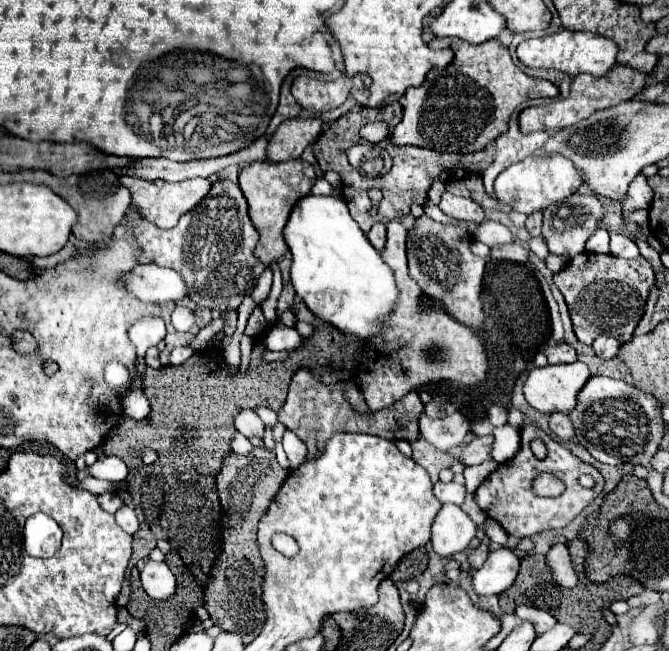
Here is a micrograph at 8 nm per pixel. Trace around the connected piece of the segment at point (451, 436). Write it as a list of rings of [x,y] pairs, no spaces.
[[[460,412],[440,420],[432,420],[426,414],[420,416],[422,438],[434,444],[442,452],[450,452],[452,448],[456,448],[464,440],[468,430],[470,430],[470,424]]]

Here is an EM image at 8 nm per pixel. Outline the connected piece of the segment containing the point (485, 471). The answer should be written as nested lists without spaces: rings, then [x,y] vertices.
[[[488,460],[488,462],[484,462],[482,466],[466,466],[466,470],[464,470],[466,490],[468,490],[468,492],[474,492],[474,490],[480,486],[480,482],[482,482],[488,474],[492,474],[492,472],[496,470],[496,466],[498,466],[496,460]]]

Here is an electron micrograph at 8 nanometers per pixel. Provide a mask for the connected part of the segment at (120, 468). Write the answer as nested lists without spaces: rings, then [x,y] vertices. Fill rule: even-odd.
[[[108,456],[104,460],[98,460],[94,466],[88,466],[88,472],[94,478],[104,478],[104,480],[112,480],[112,482],[120,482],[128,476],[126,464],[116,456]]]

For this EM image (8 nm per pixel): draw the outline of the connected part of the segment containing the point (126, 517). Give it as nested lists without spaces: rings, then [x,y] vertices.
[[[122,506],[116,512],[116,522],[128,534],[136,534],[136,530],[138,530],[138,518],[136,518],[136,514],[134,514],[134,510],[130,506]]]

